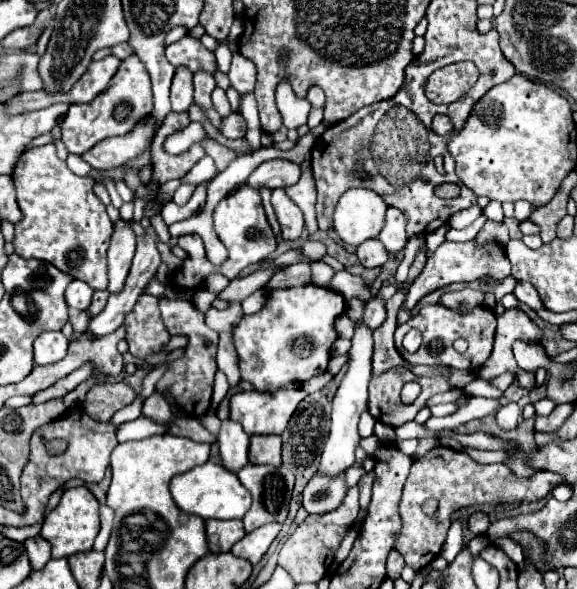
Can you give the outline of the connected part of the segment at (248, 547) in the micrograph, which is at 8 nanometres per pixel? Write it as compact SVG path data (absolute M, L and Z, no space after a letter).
M268 524L268 526L260 526L252 532L248 532L242 540L238 540L234 546L232 546L232 554L234 556L240 556L244 560L248 560L250 564L258 564L260 558L266 554L266 550L270 548L270 544L274 542L274 538L278 536L282 524Z

